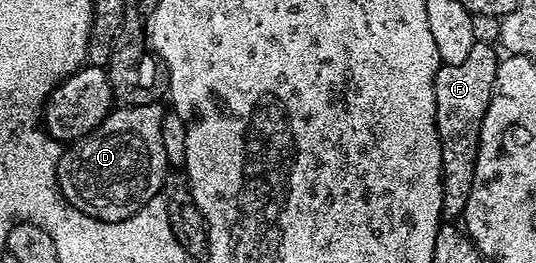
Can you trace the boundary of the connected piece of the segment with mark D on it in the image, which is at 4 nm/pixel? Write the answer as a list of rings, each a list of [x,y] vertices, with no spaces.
[[[162,103],[154,104],[128,104],[116,107],[93,130],[82,140],[74,141],[64,151],[63,157],[59,159],[59,184],[65,184],[63,196],[75,207],[85,214],[89,214],[98,220],[104,220],[110,224],[121,222],[137,210],[143,209],[151,199],[160,195],[163,191],[163,178],[169,171],[165,146],[161,146],[161,122],[165,115]]]

